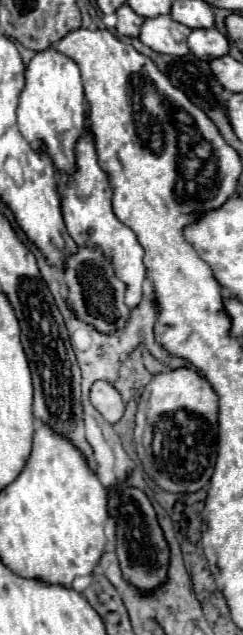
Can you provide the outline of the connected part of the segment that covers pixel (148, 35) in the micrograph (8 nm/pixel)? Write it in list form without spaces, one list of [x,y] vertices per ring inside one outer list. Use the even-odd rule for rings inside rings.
[[[156,16],[144,20],[138,38],[154,52],[184,56],[188,54],[188,46],[186,46],[188,34],[190,34],[188,26],[174,22],[170,16]]]

